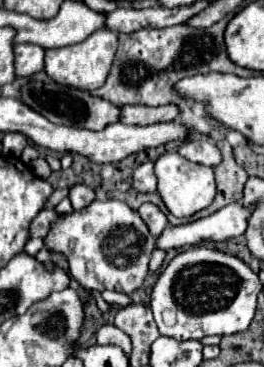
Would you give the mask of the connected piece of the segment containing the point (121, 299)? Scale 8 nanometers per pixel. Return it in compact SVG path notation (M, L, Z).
M104 290L101 295L105 301L111 304L121 305L121 307L126 307L131 304L131 299L128 295L124 293L119 293L116 291Z

